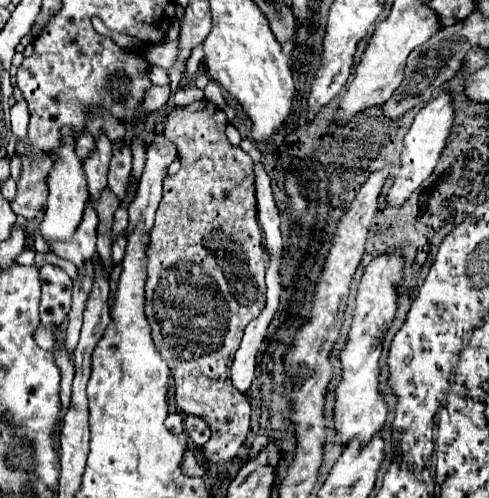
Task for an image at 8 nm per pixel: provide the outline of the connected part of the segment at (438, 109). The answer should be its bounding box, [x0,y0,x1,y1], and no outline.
[386,90,454,206]

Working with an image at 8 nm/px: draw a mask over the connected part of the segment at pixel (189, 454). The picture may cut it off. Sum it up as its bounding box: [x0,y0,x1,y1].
[181,451,206,477]

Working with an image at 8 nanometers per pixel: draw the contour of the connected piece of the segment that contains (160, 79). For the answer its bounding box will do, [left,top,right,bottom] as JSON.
[150,66,170,86]

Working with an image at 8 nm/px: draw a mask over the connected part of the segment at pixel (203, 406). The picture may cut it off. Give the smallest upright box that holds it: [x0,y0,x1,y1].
[146,100,266,462]

